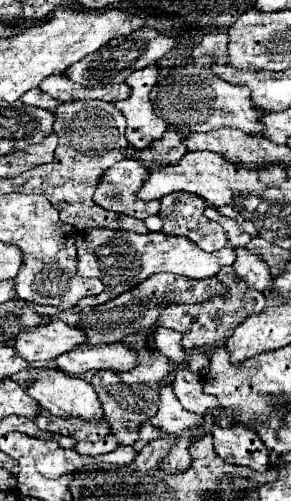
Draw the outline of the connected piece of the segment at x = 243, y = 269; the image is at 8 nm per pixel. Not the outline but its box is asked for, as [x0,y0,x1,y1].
[232,247,270,291]

